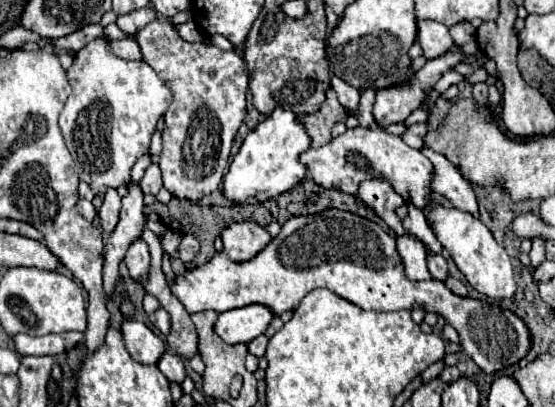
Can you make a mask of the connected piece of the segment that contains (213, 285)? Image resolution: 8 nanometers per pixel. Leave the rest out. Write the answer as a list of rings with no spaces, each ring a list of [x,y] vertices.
[[[339,209],[287,219],[281,233],[273,237],[271,243],[251,261],[233,263],[225,251],[221,251],[209,263],[187,269],[183,277],[175,279],[171,291],[189,313],[205,309],[223,313],[261,303],[275,315],[281,315],[283,311],[297,309],[301,299],[317,287],[325,287],[361,309],[397,311],[419,307],[425,313],[431,311],[441,315],[445,323],[457,329],[463,351],[487,375],[495,375],[519,363],[531,349],[531,331],[519,315],[509,309],[503,311],[497,303],[459,297],[441,281],[407,279],[401,257],[395,249],[395,237],[391,237],[377,223]]]

